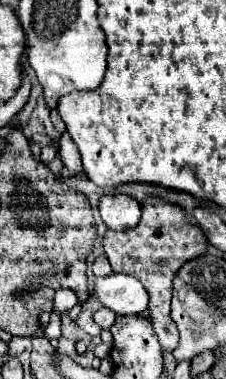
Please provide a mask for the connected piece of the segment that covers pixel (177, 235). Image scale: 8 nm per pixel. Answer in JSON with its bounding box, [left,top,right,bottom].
[103,196,209,354]

